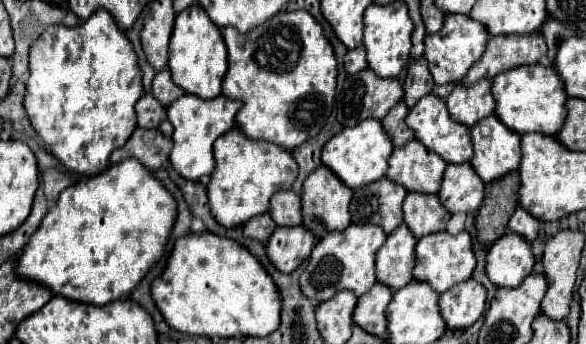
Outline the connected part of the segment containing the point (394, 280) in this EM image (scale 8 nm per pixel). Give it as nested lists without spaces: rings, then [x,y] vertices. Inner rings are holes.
[[[399,225],[387,235],[387,241],[381,245],[375,257],[375,275],[379,283],[401,289],[411,281],[415,243],[417,239],[405,225]]]

